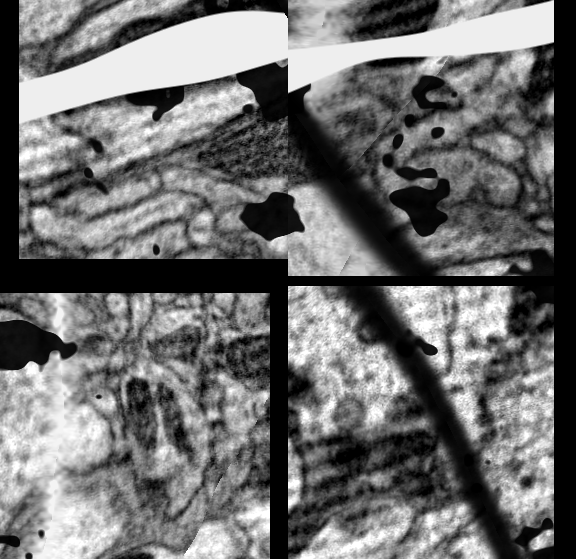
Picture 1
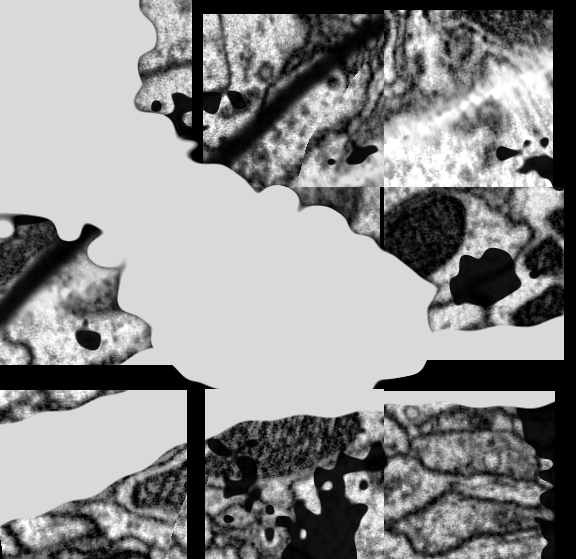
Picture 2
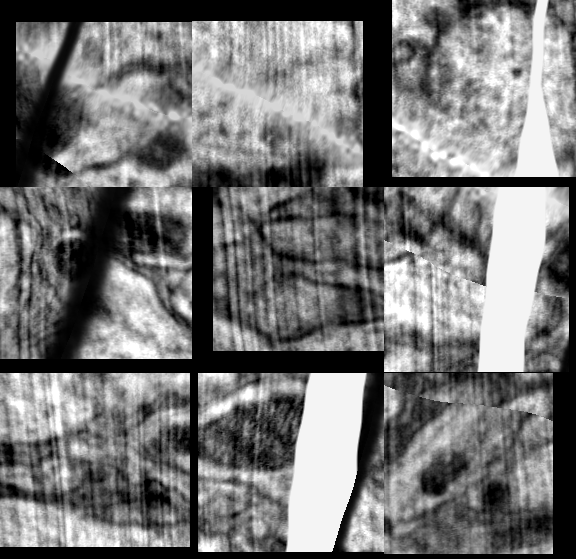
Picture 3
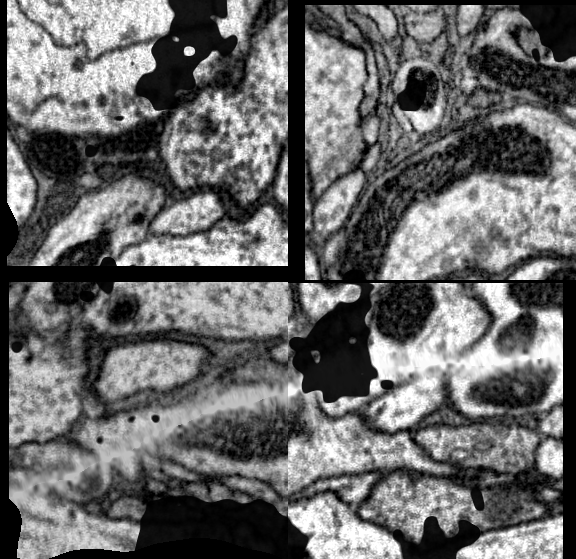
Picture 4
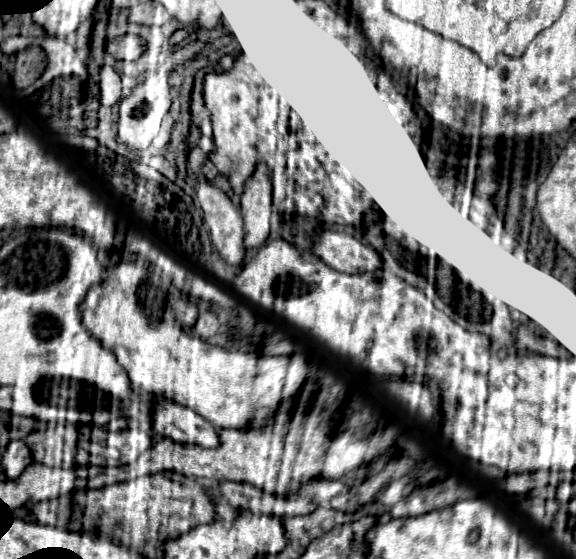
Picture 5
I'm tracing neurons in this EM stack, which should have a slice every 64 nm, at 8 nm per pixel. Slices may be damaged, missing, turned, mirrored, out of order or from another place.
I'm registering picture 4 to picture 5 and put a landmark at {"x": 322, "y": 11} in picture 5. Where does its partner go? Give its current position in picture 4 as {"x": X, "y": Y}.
{"x": 273, "y": 22}

